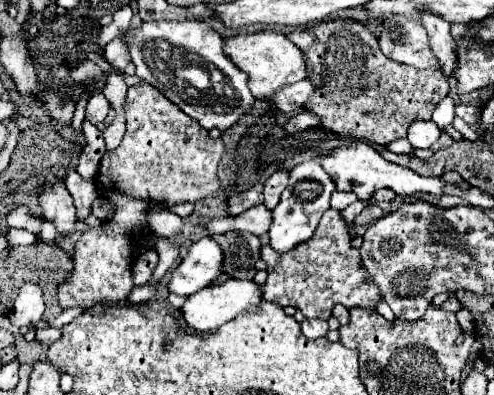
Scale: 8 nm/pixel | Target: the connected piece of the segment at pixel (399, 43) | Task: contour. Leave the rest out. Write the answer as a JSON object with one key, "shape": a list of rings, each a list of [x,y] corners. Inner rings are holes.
{"shape":[[[396,16],[390,22],[384,22],[378,26],[378,42],[380,50],[384,56],[390,60],[402,62],[402,64],[412,64],[414,68],[428,68],[434,72],[442,70],[440,60],[436,60],[432,48],[430,48],[430,38],[426,28],[410,18]]]}

